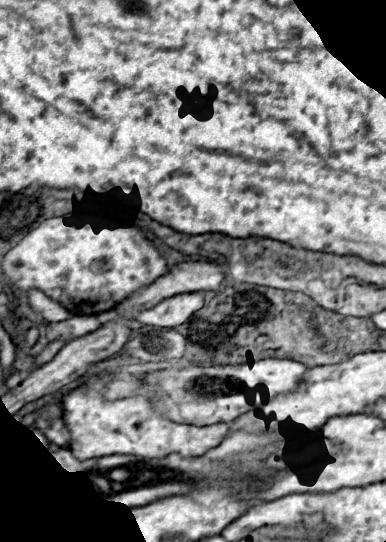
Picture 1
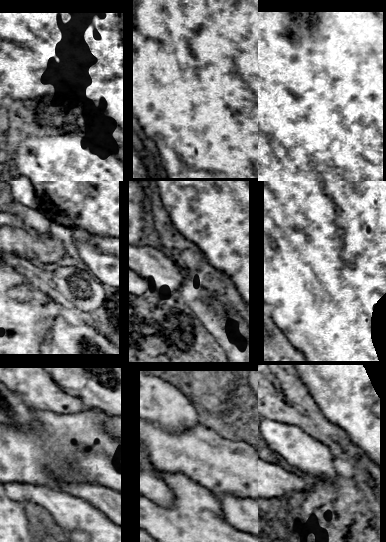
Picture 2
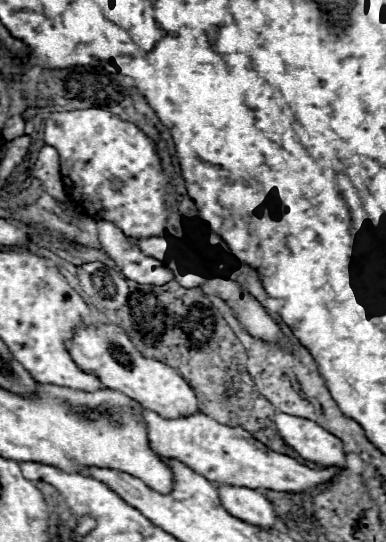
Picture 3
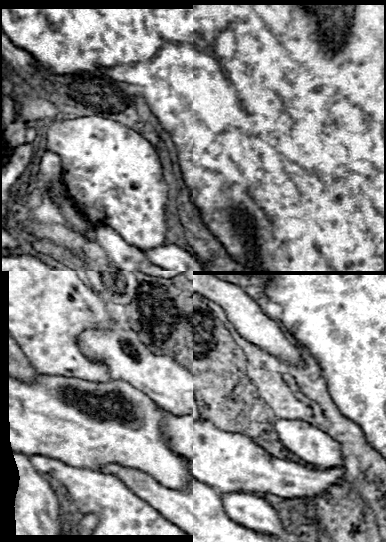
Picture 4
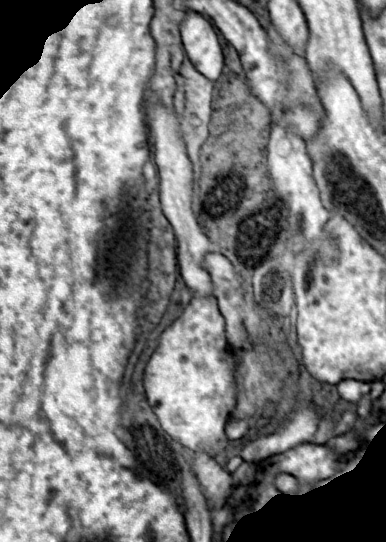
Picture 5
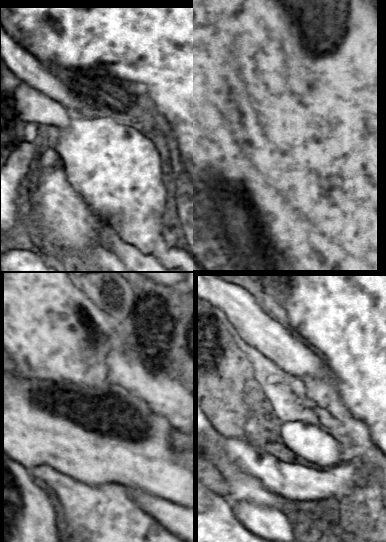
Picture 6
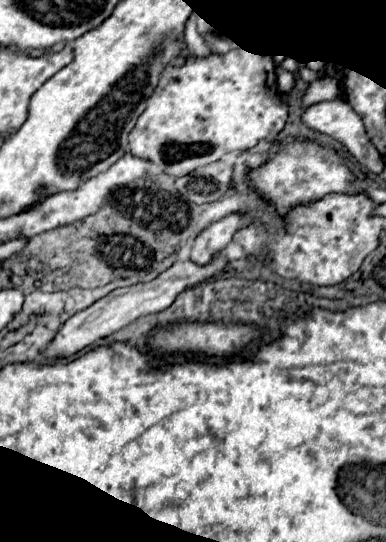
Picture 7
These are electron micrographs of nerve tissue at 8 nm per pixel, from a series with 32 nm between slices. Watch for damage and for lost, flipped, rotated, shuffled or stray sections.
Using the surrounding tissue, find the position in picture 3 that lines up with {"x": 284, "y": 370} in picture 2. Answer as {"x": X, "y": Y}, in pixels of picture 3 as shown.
{"x": 300, "y": 362}

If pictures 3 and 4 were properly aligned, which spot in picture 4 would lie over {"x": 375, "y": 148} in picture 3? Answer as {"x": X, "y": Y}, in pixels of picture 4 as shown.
{"x": 373, "y": 153}

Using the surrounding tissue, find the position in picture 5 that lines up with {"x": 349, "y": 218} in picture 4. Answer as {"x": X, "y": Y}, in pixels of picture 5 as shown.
{"x": 31, "y": 198}

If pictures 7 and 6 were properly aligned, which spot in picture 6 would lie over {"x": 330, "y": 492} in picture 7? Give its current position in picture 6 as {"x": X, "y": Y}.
{"x": 336, "y": 59}

